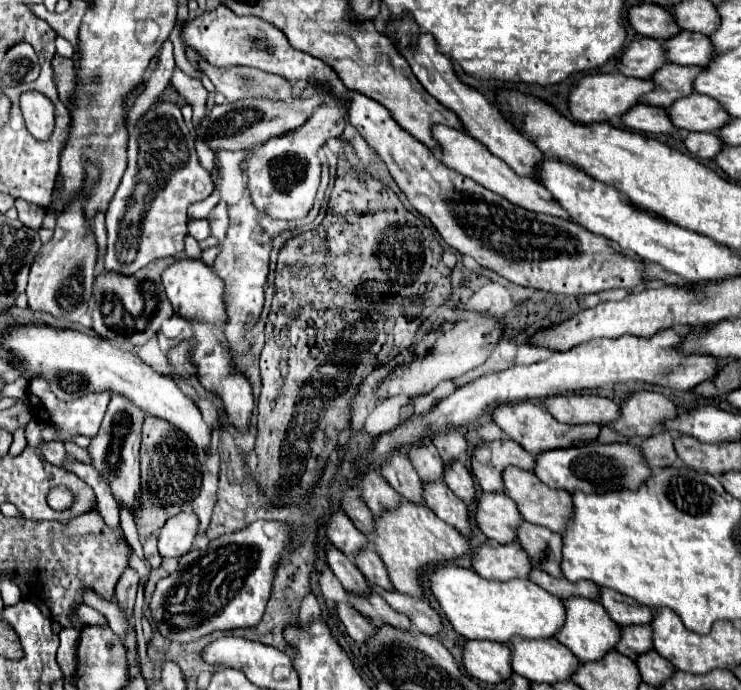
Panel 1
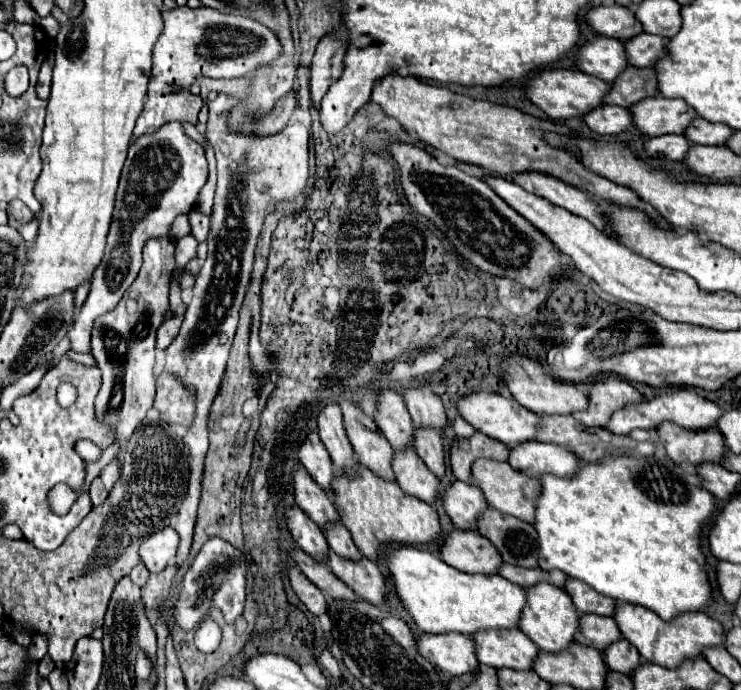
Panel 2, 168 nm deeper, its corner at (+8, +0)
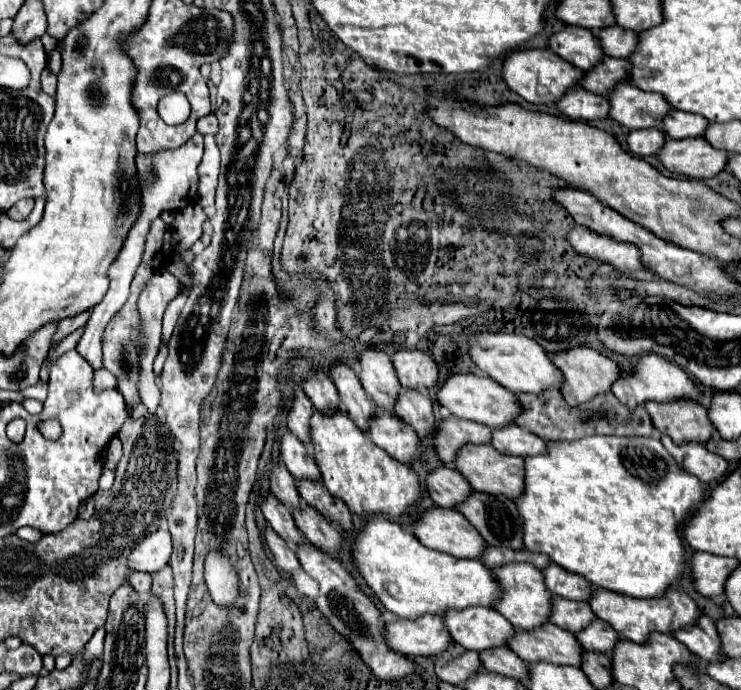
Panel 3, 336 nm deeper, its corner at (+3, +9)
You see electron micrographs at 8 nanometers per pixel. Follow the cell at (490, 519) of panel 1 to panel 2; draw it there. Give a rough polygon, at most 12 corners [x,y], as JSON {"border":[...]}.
{"border":[[456,480],[442,496],[460,530],[478,530],[488,500],[476,484]]}

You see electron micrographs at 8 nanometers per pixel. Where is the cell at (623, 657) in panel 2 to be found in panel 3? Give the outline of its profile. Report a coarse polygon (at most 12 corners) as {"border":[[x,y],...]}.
{"border":[[593,619],[579,633],[585,651],[611,653],[619,639],[601,619]]}

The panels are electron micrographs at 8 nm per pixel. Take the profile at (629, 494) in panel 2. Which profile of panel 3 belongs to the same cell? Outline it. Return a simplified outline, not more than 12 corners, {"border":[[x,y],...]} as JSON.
{"border":[[655,437],[545,441],[523,545],[631,597],[703,501]]}

